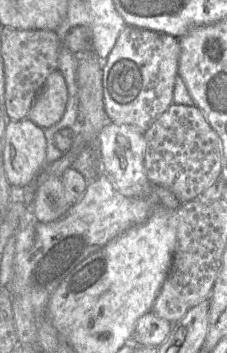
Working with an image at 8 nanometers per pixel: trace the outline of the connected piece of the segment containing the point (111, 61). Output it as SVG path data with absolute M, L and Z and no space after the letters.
M126 25L103 62L104 108L110 121L145 133L173 103L179 57L179 38Z

